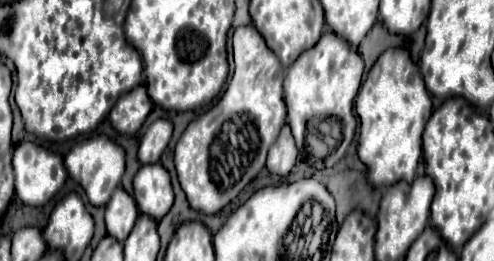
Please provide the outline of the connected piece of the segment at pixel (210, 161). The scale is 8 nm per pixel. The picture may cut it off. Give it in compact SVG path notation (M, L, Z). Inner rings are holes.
M254 26L234 30L234 76L218 104L188 124L174 148L180 186L192 210L216 214L228 206L266 166L270 146L286 124L282 80L286 70L278 56L266 48Z

